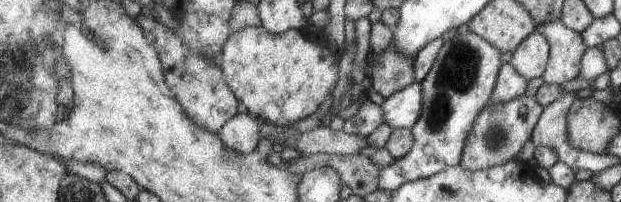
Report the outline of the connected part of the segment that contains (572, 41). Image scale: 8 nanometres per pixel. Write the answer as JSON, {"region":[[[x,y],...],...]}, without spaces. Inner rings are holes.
{"region":[[[561,20],[536,24],[536,31],[543,34],[551,45],[551,55],[545,83],[563,84],[580,76],[580,61],[587,51],[587,45],[581,33],[575,32]]]}

